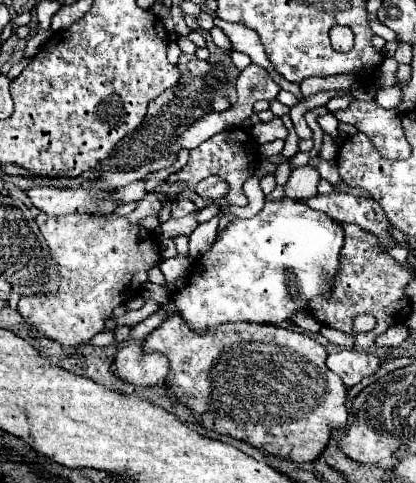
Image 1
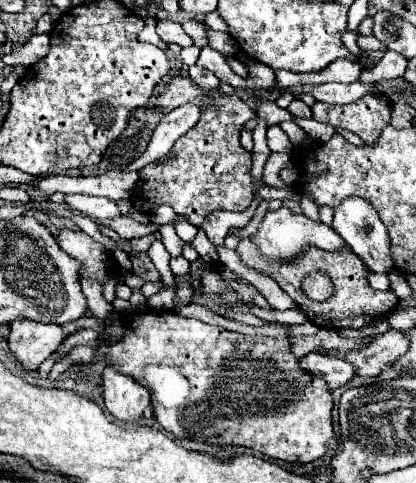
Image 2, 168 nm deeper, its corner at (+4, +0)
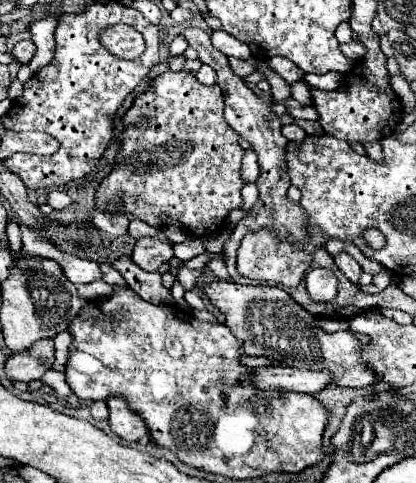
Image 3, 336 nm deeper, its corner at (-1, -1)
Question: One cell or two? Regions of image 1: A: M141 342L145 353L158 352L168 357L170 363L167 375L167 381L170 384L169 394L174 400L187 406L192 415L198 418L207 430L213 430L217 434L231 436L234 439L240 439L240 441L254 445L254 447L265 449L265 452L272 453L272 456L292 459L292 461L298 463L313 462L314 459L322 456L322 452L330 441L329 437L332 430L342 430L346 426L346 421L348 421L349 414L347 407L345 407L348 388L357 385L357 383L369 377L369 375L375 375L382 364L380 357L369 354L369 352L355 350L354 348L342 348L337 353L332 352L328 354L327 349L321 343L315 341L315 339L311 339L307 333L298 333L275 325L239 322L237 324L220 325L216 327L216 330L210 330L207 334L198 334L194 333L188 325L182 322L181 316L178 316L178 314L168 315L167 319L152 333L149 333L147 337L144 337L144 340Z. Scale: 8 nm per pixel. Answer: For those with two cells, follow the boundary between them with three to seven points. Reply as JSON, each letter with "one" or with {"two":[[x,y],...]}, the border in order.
{"A":{"two":[[328,354],[325,360],[326,366],[348,387]]}}

